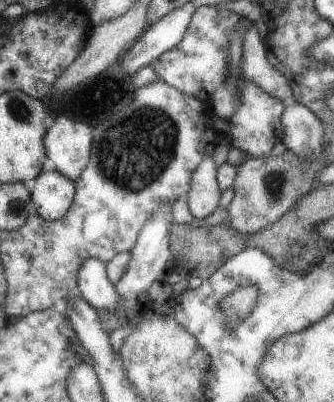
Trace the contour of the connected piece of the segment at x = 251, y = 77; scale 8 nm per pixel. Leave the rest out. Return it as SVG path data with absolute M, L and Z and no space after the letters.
M249 21L249 23L242 35L244 39L241 65L243 80L256 83L267 93L287 104L292 102L292 89L287 77L275 68L270 53L263 46L261 26L256 26L255 21Z

